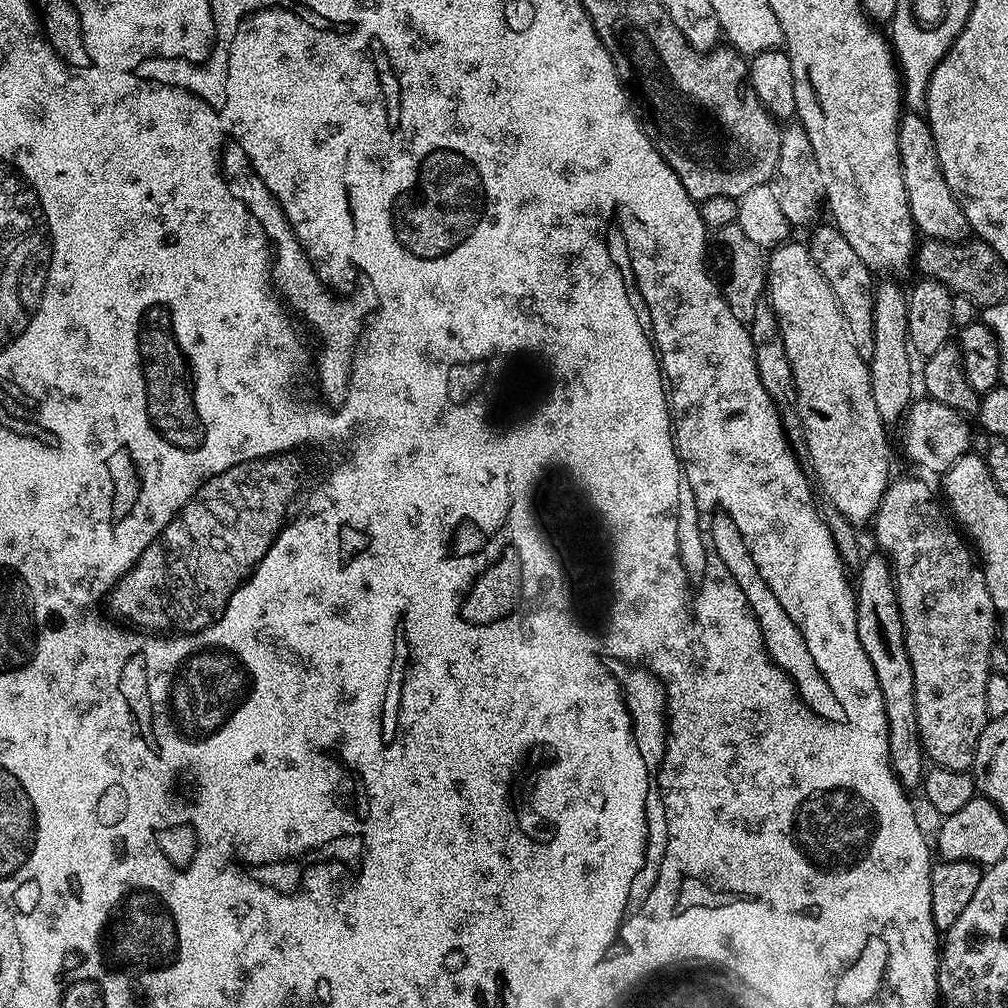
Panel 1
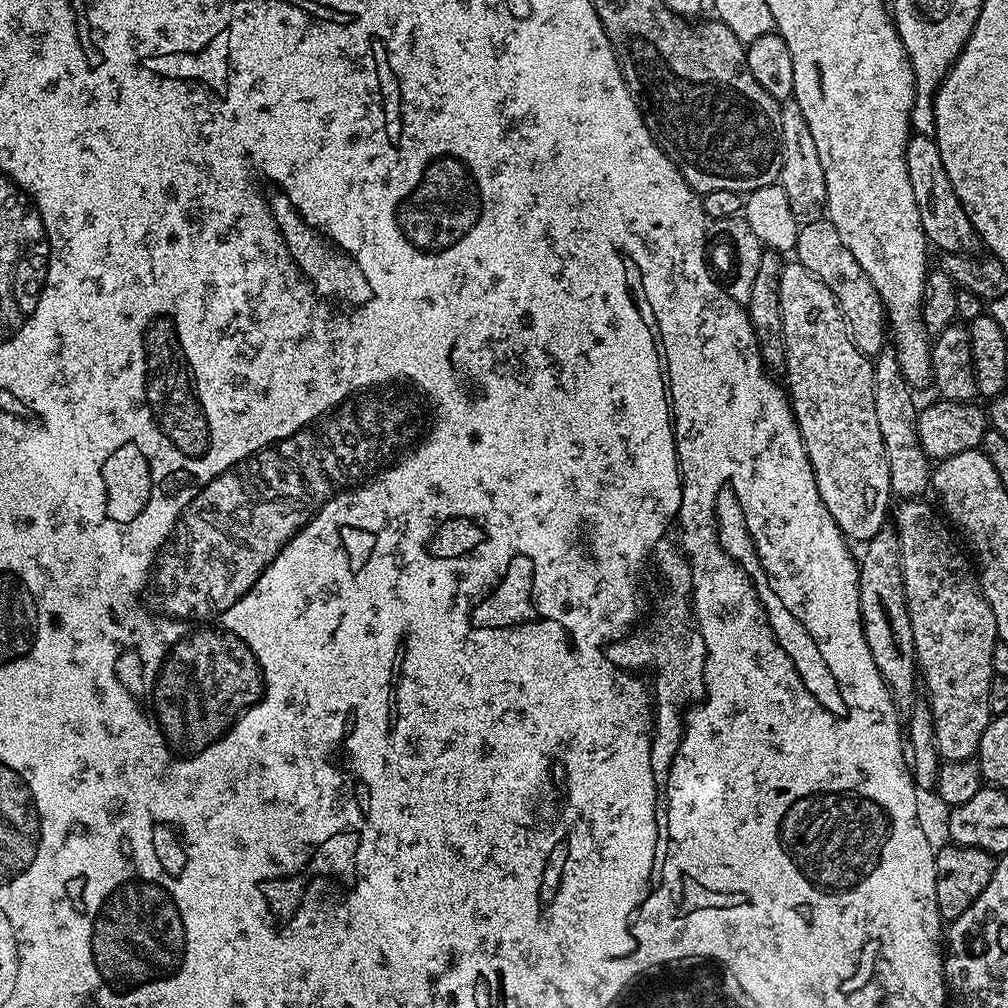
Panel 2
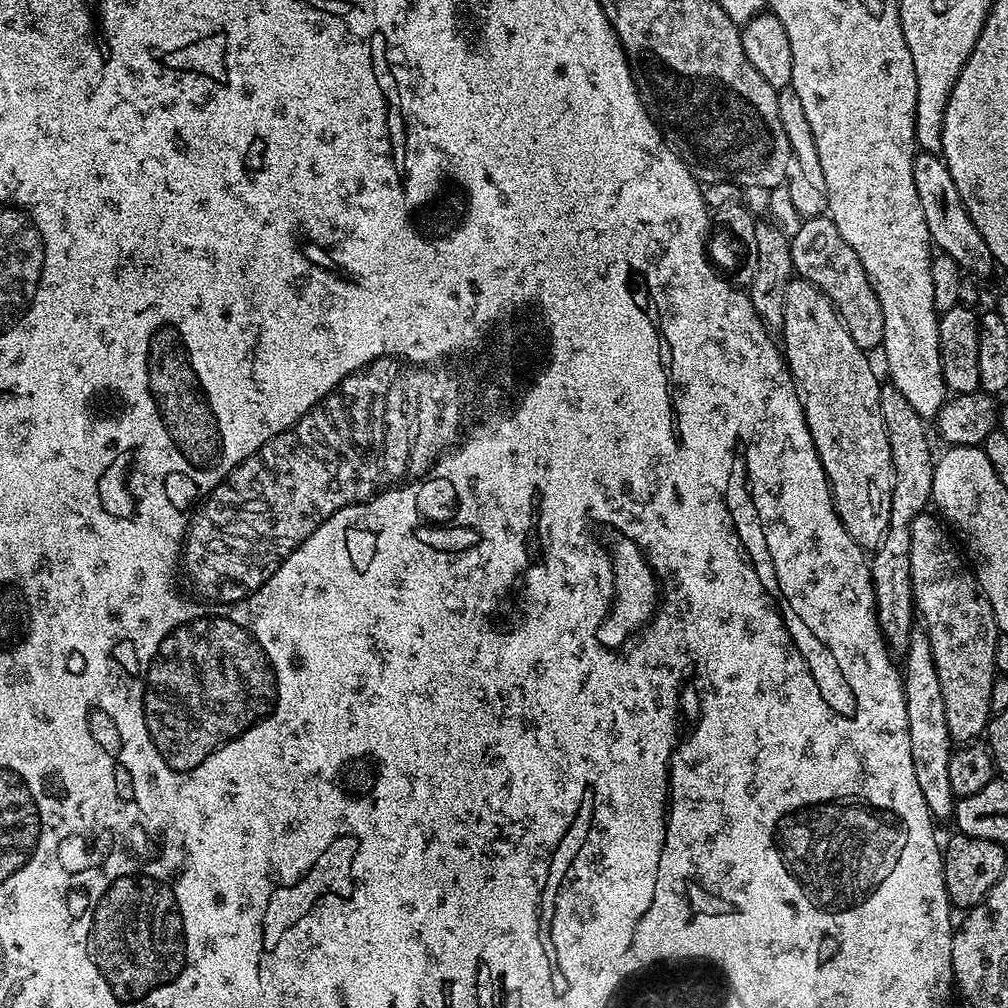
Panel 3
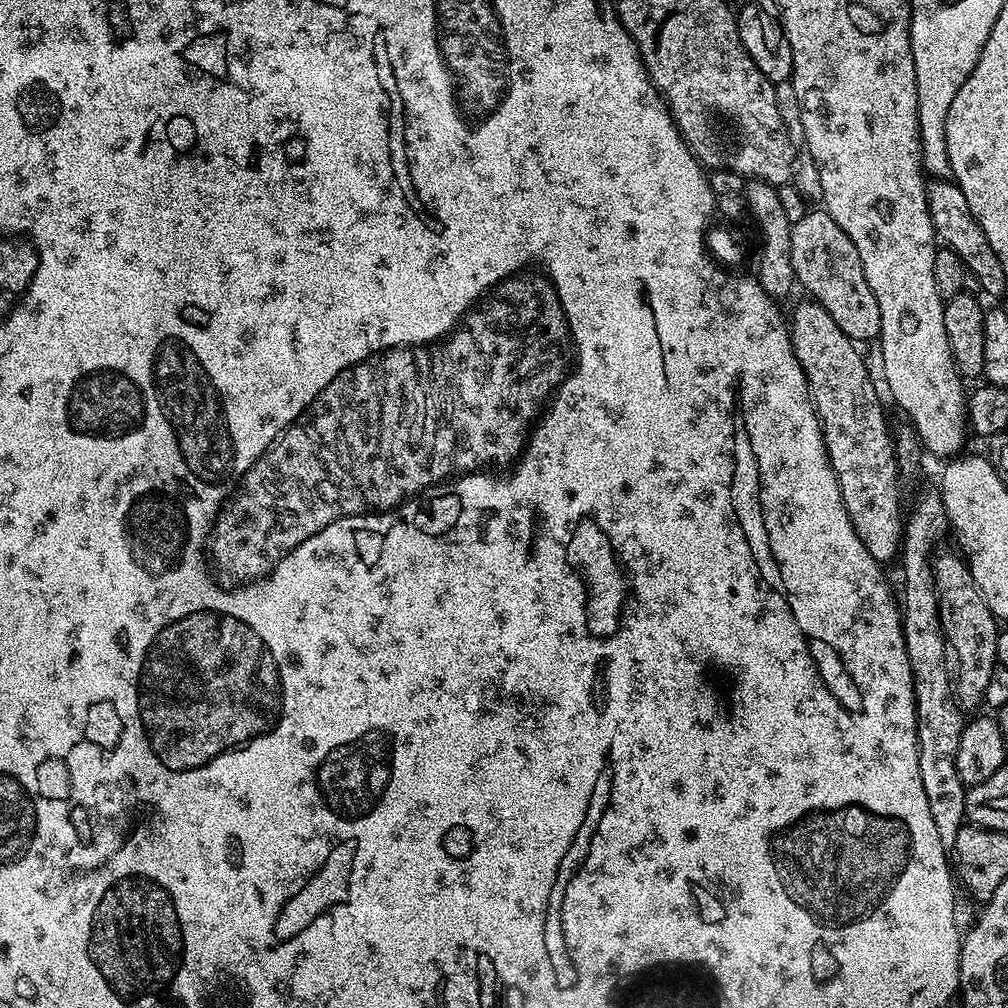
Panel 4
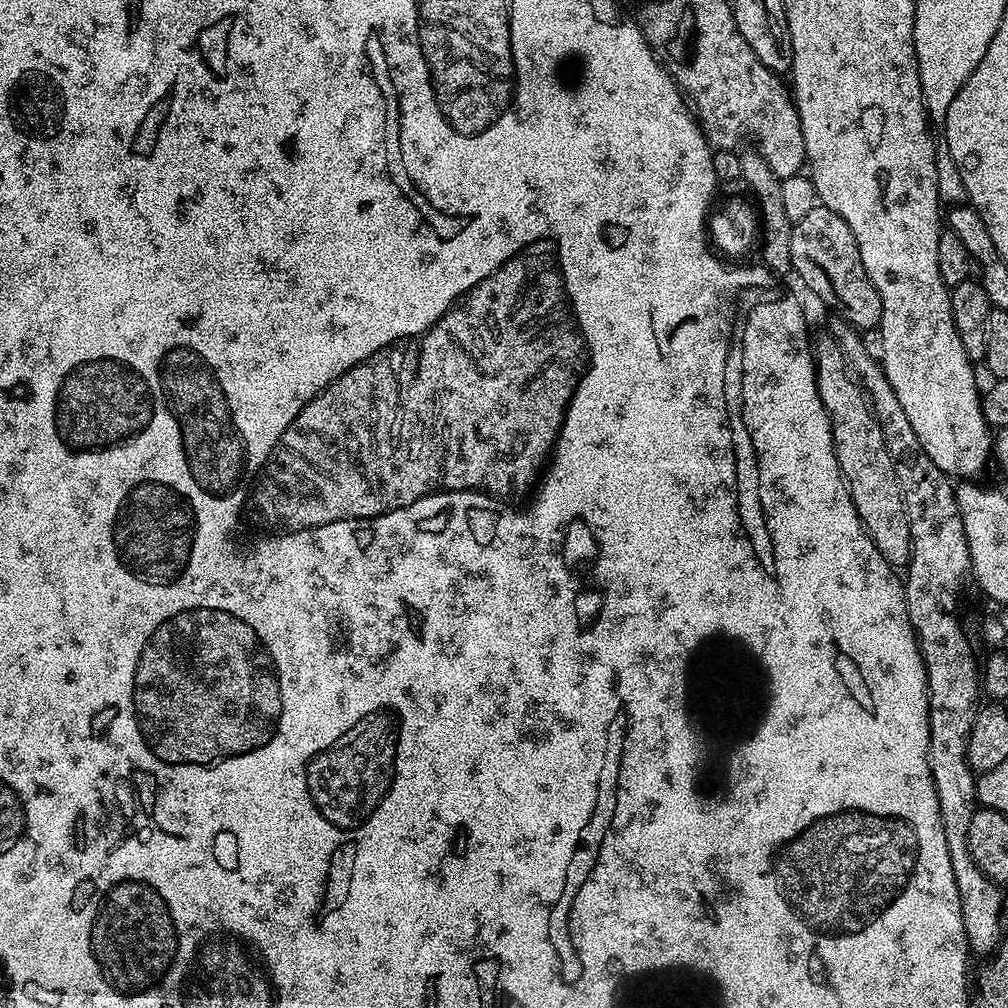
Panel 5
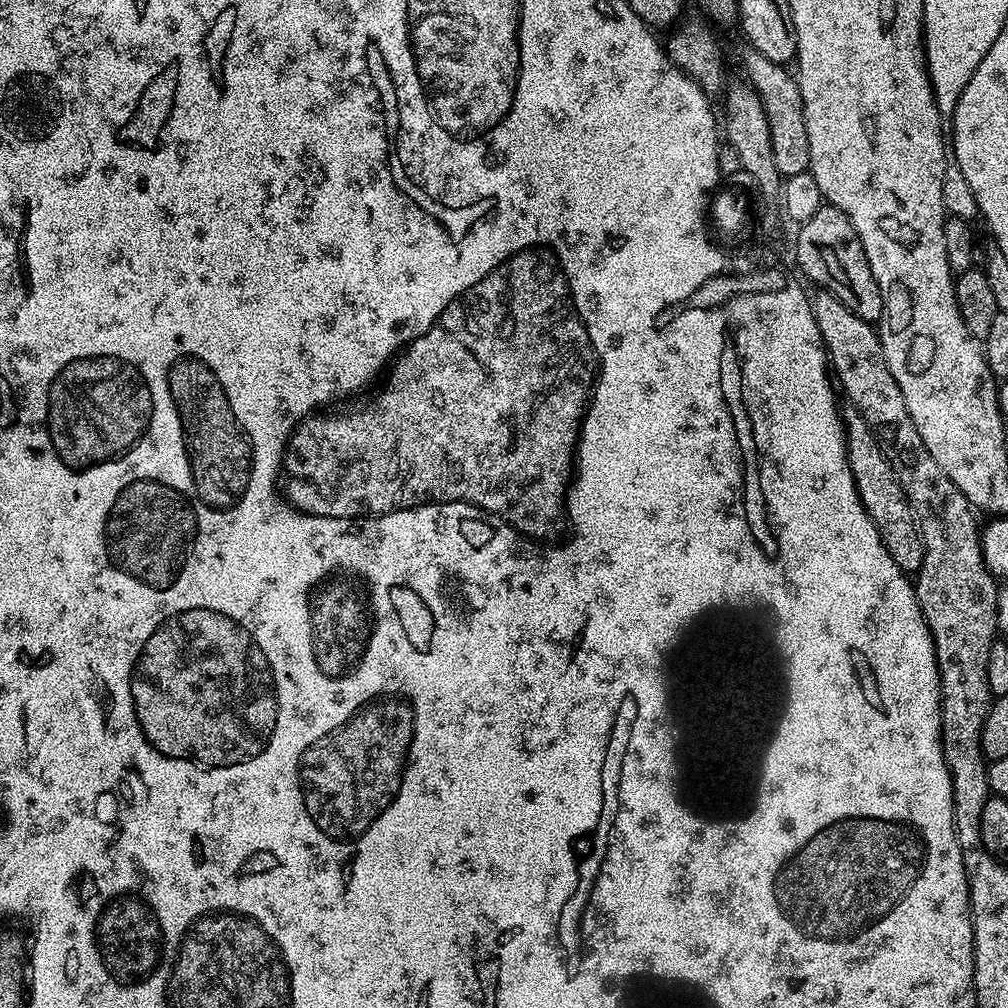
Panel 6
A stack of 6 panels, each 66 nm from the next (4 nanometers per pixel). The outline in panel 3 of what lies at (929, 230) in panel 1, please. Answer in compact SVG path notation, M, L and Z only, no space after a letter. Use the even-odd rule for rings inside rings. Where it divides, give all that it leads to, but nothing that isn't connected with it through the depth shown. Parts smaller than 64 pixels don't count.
M917 151L914 158L914 190L918 190L918 202L922 202L926 230L930 230L933 245L943 255L954 258L960 269L976 278L997 271L998 265L990 254L990 246L986 246L982 234L978 234L978 226L974 226L966 210L962 194L958 194L958 186L954 186L954 178L950 178L950 170L937 153Z

